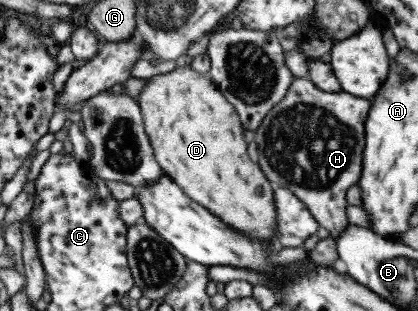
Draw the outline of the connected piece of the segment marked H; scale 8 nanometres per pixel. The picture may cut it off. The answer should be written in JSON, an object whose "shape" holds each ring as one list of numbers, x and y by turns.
{"shape":[[309,77,292,80,286,96,264,116,255,131,258,165,272,185,290,190,311,211,312,217,325,227,333,238,348,226,346,191,356,186,362,175,362,156,365,148,365,121,371,100,350,95,345,91,327,92,316,87]]}

